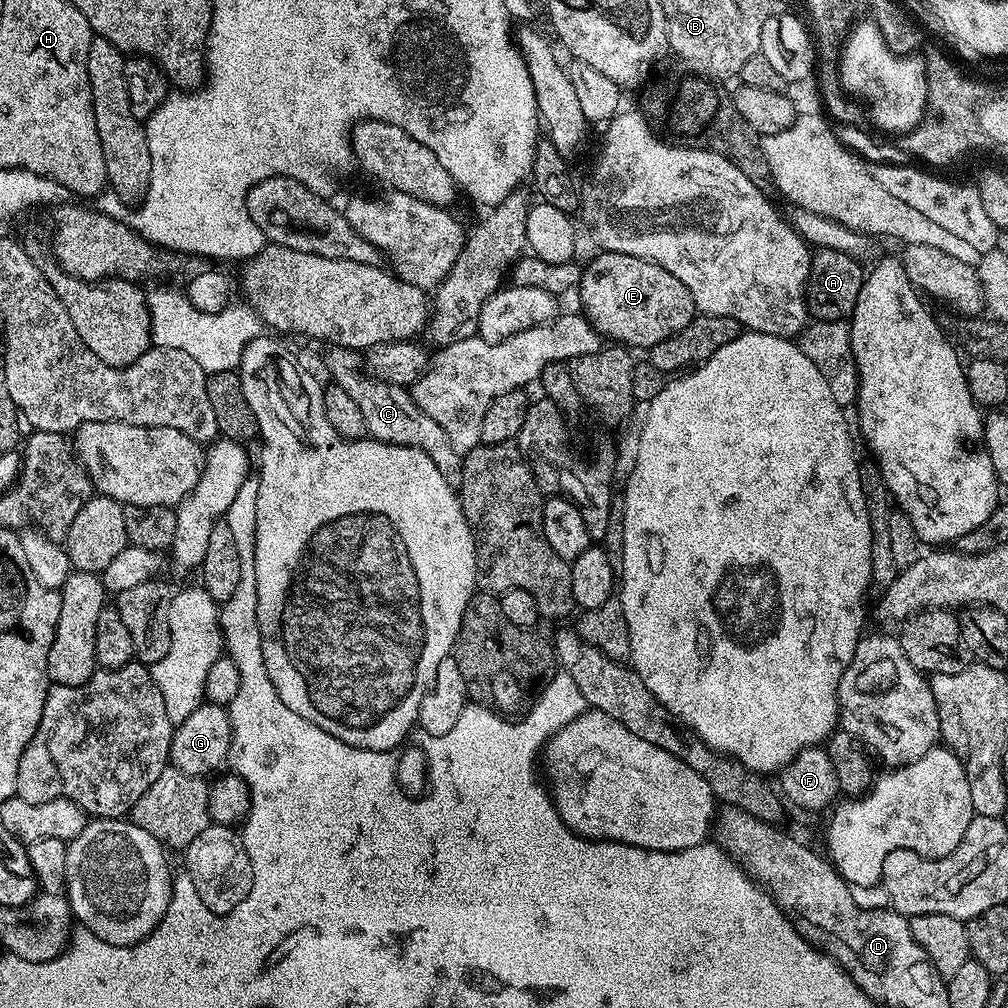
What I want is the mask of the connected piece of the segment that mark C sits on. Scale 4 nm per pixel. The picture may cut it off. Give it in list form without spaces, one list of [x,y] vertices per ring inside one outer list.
[[[329,347],[328,351],[328,372],[331,383],[342,386],[354,402],[358,402],[358,410],[362,410],[362,418],[366,422],[368,436],[374,440],[380,440],[383,444],[397,444],[398,446],[410,446],[422,450],[438,466],[442,478],[450,487],[459,489],[462,482],[462,466],[464,461],[461,453],[450,446],[450,438],[430,414],[426,414],[414,402],[411,391],[405,385],[391,384],[377,380],[362,367],[362,356],[359,351],[351,348]]]

